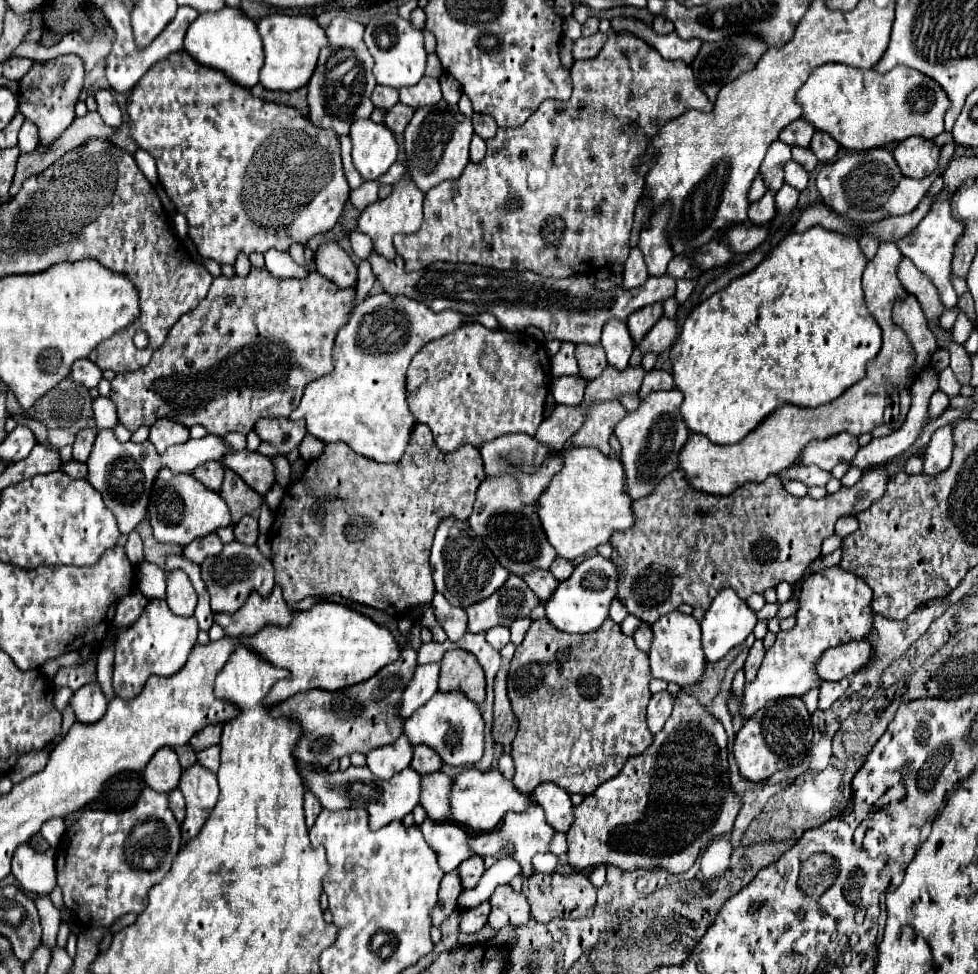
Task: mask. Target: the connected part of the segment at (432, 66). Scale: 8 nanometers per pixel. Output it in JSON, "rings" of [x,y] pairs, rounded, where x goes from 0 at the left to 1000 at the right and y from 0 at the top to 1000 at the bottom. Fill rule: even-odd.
{"rings":[[[446,54],[438,56],[438,63],[436,63],[436,77],[440,77],[440,79],[450,79],[450,77],[452,77],[452,67],[450,67],[450,61],[446,59]]]}

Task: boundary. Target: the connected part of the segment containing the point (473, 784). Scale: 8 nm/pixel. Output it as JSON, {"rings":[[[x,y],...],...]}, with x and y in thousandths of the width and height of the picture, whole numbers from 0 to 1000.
{"rings":[[[474,790],[468,798],[462,800],[462,812],[458,822],[460,822],[462,841],[487,855],[497,855],[507,851],[517,833],[536,833],[542,824],[546,824],[542,816],[526,812],[524,802],[515,800],[513,794],[507,790],[501,790],[497,794],[491,794],[489,790]]]}

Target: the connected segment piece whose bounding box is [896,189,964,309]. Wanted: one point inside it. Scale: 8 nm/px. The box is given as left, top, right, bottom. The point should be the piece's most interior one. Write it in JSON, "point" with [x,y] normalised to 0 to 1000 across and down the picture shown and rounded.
{"point":[951,253]}

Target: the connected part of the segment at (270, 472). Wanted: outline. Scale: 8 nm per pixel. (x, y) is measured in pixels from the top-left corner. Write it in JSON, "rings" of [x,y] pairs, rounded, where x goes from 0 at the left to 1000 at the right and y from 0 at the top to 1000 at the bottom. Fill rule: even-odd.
{"rings":[[[235,461],[227,473],[225,473],[231,482],[237,482],[239,486],[243,486],[262,506],[272,508],[272,504],[280,498],[280,477],[276,473],[276,469],[266,467],[262,463],[239,463]]]}

